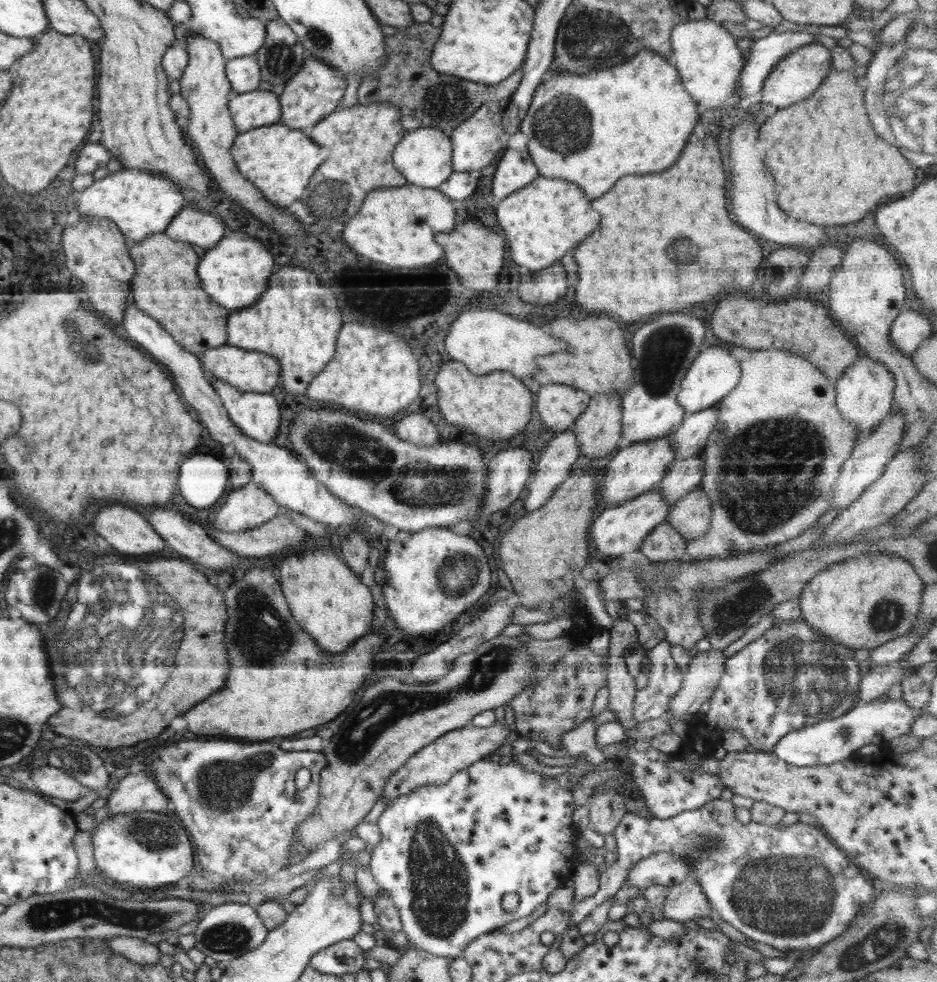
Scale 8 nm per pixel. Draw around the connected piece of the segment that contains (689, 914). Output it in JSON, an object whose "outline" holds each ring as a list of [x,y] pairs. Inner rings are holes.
{"outline":[[[690,876],[669,888],[662,915],[666,919],[684,922],[704,918],[713,911],[696,877]]]}

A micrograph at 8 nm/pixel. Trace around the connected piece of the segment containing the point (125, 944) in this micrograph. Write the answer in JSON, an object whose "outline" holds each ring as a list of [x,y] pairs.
{"outline":[[[114,936],[107,938],[106,944],[110,944],[110,948],[114,949],[114,952],[122,953],[122,956],[127,956],[141,965],[154,965],[160,960],[158,946],[145,939]]]}

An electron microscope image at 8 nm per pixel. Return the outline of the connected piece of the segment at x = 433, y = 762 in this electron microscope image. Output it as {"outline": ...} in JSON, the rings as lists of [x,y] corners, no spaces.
{"outline":[[[496,720],[488,728],[476,728],[471,724],[458,728],[439,736],[434,742],[416,752],[397,772],[394,772],[387,781],[381,797],[386,800],[386,805],[391,806],[399,797],[408,796],[418,788],[427,785],[445,784],[459,771],[469,768],[474,762],[484,759],[484,755],[492,755],[504,749],[504,742],[510,734],[506,720]]]}

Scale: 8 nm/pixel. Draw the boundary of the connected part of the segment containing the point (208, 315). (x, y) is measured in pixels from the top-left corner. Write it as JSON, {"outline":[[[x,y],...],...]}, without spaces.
{"outline":[[[150,234],[142,242],[128,241],[136,262],[131,298],[133,304],[156,319],[184,350],[197,353],[227,344],[229,310],[215,304],[204,292],[197,274],[200,258],[191,243],[172,240],[166,234]]]}

